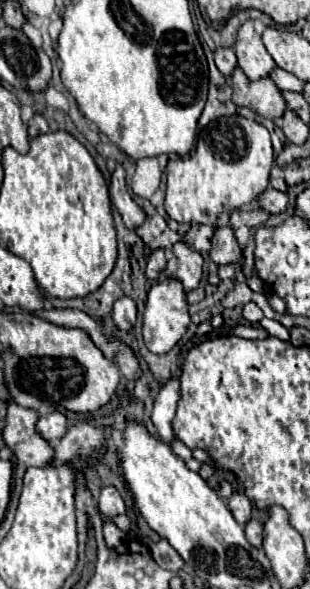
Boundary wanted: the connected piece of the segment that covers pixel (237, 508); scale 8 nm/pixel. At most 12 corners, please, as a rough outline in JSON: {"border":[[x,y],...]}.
{"border":[[234,492],[228,508],[242,526],[250,520],[252,502]]}

